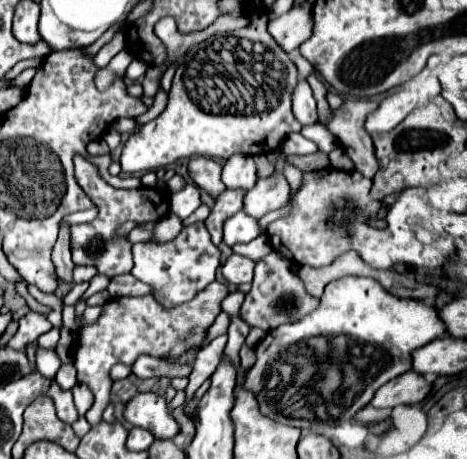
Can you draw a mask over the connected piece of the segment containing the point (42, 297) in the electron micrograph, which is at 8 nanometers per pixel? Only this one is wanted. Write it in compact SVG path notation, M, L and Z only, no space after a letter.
M27 285L27 289L29 289L29 295L31 297L35 297L39 303L43 303L43 305L47 305L52 309L52 320L49 320L51 324L54 327L61 325L63 310L62 299L55 297L55 295L49 295L49 293L43 293L43 291L35 289L33 285Z

